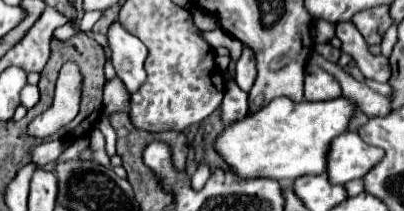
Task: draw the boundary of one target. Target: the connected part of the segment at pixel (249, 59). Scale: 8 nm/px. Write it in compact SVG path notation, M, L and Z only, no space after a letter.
M244 48L240 60L236 62L236 84L242 88L242 90L250 90L254 80L256 80L256 58L254 58L254 52Z

